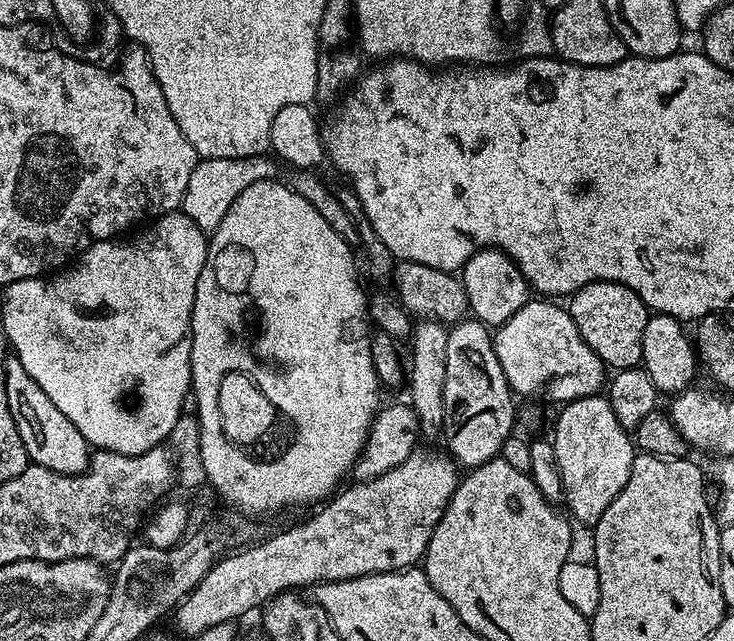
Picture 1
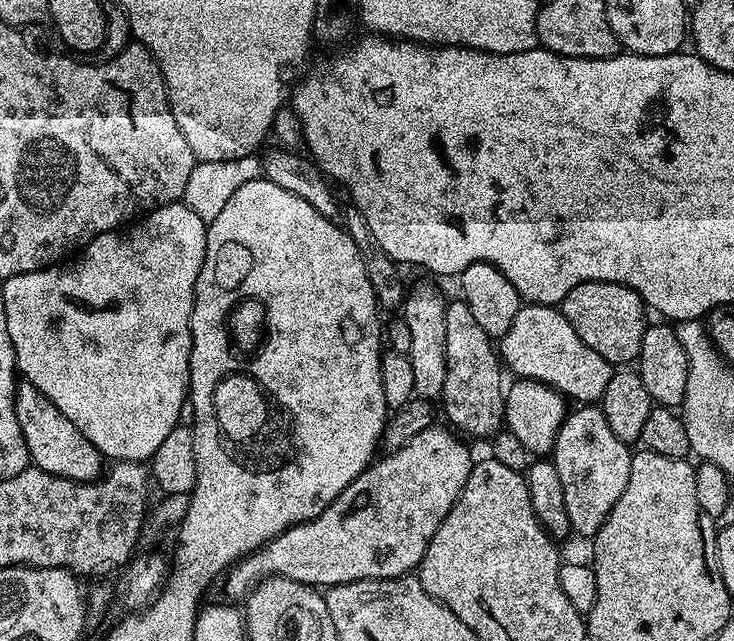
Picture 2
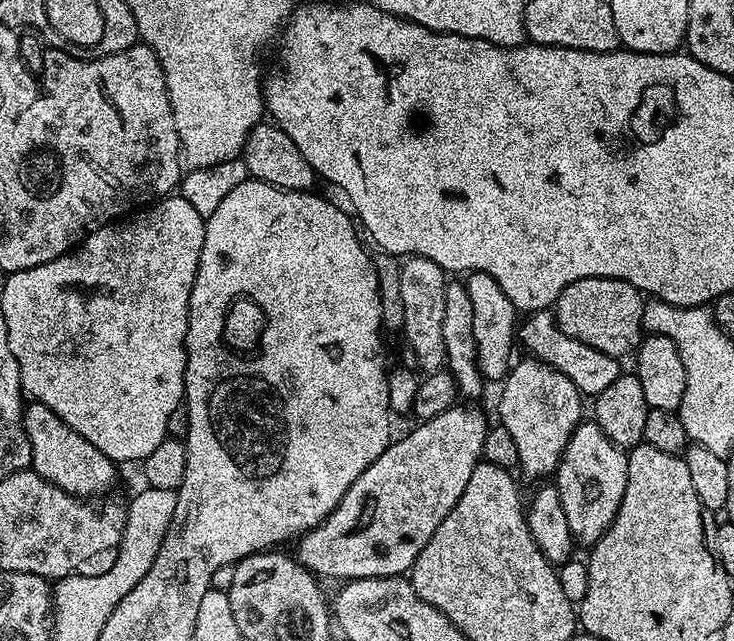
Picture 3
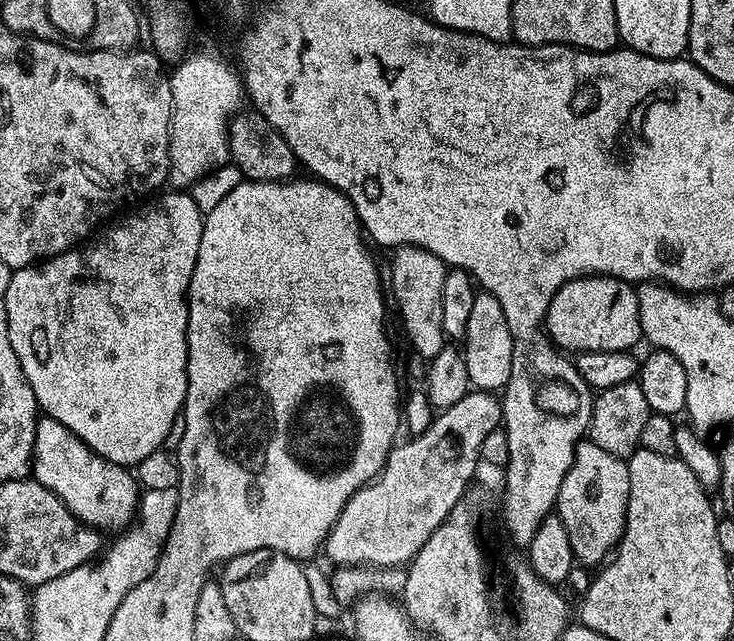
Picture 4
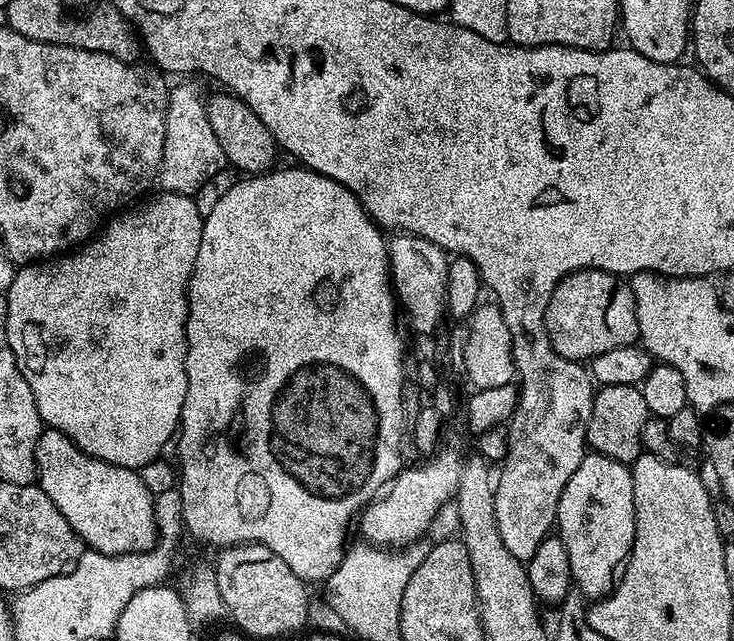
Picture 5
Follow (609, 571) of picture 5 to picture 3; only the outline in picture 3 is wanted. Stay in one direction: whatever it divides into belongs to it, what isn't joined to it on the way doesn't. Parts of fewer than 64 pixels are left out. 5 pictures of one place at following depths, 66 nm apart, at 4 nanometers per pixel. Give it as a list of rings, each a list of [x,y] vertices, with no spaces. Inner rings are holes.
[[[582,422],[574,430],[570,442],[554,473],[554,483],[566,510],[566,522],[577,545],[591,546],[614,522],[622,494],[626,494],[626,466],[628,452],[614,446],[594,422]]]

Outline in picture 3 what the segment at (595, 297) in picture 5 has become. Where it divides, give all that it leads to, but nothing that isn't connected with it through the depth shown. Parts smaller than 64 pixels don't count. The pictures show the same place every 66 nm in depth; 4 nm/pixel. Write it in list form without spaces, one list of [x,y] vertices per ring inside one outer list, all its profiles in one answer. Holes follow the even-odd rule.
[[[582,278],[578,282],[570,282],[562,294],[558,294],[554,305],[556,325],[570,338],[578,338],[578,342],[586,342],[586,346],[594,346],[594,350],[602,350],[602,354],[610,354],[617,358],[635,353],[642,339],[644,326],[644,306],[646,300],[637,288],[630,286],[625,280],[614,278]]]

